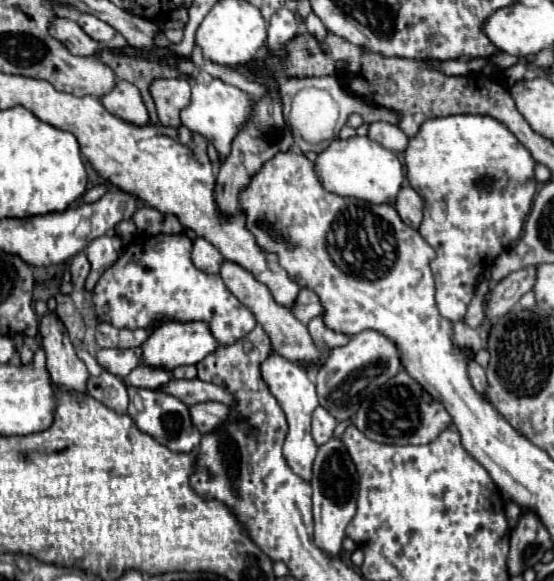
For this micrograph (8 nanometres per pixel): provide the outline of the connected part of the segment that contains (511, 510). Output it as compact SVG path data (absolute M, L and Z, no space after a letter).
M512 501L506 503L505 514L510 529L513 529L516 526L521 513L522 510L516 503Z

